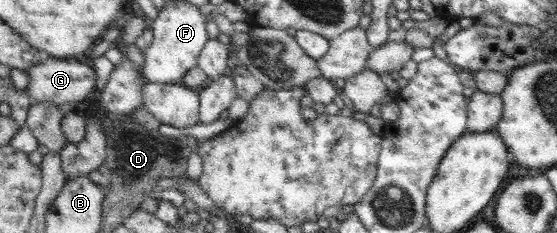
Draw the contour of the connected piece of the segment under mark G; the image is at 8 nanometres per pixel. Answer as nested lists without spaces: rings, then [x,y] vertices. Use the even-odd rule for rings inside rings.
[[[50,57],[29,69],[28,93],[34,102],[54,102],[61,107],[84,101],[96,87],[96,71],[73,58]]]

